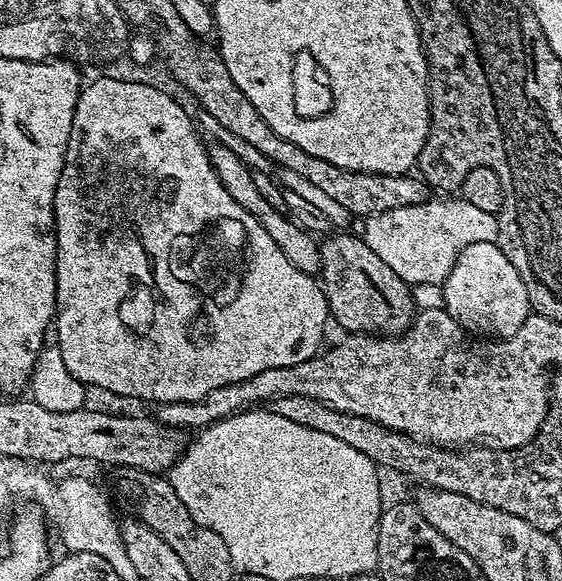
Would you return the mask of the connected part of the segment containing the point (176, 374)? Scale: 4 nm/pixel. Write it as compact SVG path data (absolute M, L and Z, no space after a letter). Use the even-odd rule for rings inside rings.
M108 76L81 87L64 151L62 174L56 183L52 214L56 233L55 343L62 358L66 358L66 370L85 386L92 387L93 384L104 392L133 396L136 400L157 400L160 406L194 402L210 394L210 390L218 390L218 386L242 382L254 374L262 374L262 370L306 362L321 351L324 323L329 323L330 317L328 303L317 281L289 266L263 225L247 224L243 220L245 210L221 187L209 155L192 134L191 122L184 117L183 106L166 93L144 84L119 84Z

